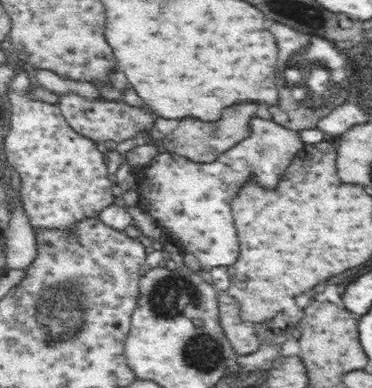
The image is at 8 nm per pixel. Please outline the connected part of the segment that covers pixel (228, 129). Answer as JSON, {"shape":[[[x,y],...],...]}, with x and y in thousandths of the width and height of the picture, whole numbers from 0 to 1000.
{"shape":[[[634,271],[634,281],[602,281],[597,302],[581,317],[492,304],[481,309],[478,325],[457,345],[433,351],[441,374],[435,389],[468,392],[511,415],[546,423],[581,415],[597,394],[669,351],[669,312],[677,304],[712,296],[699,271]]]}

